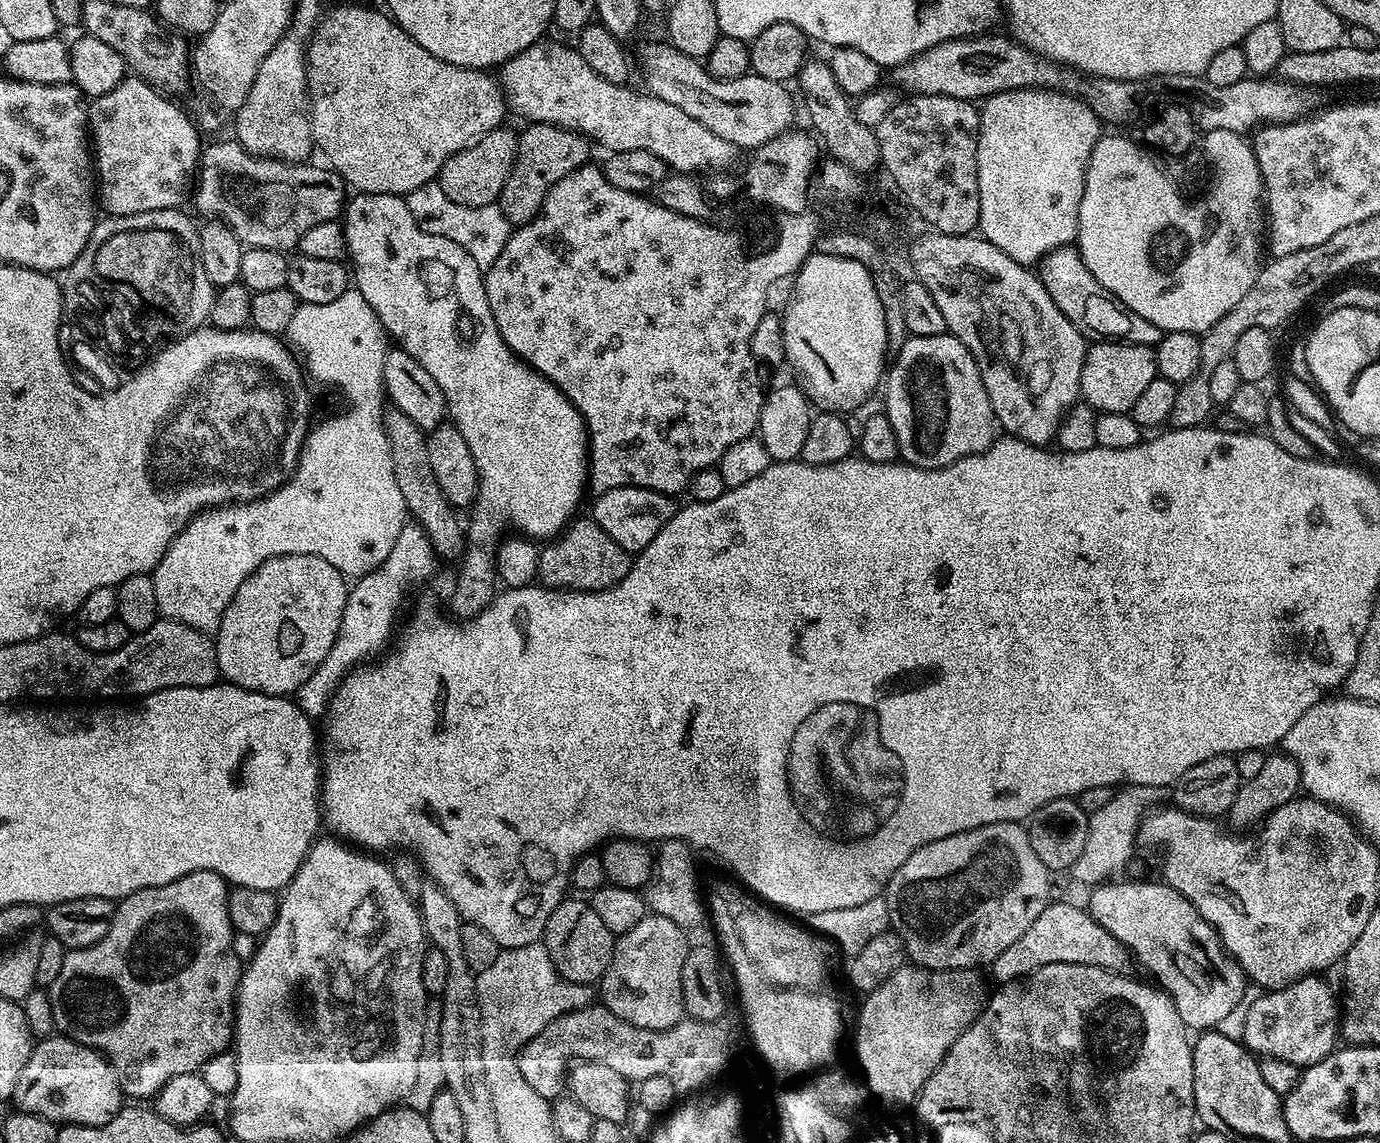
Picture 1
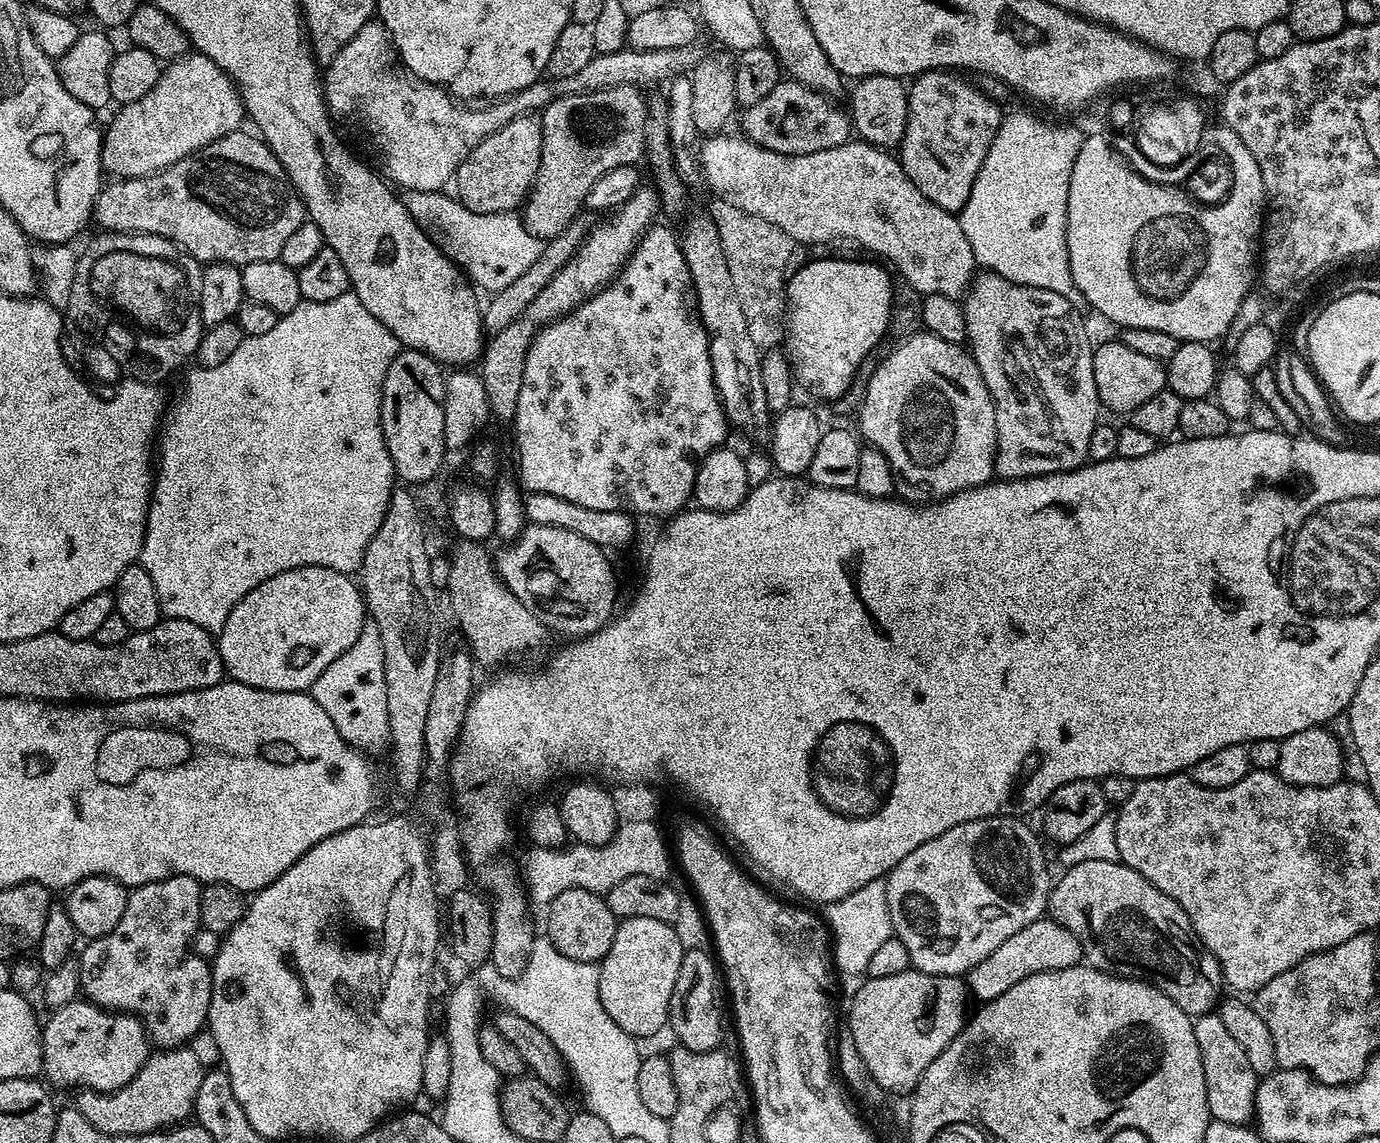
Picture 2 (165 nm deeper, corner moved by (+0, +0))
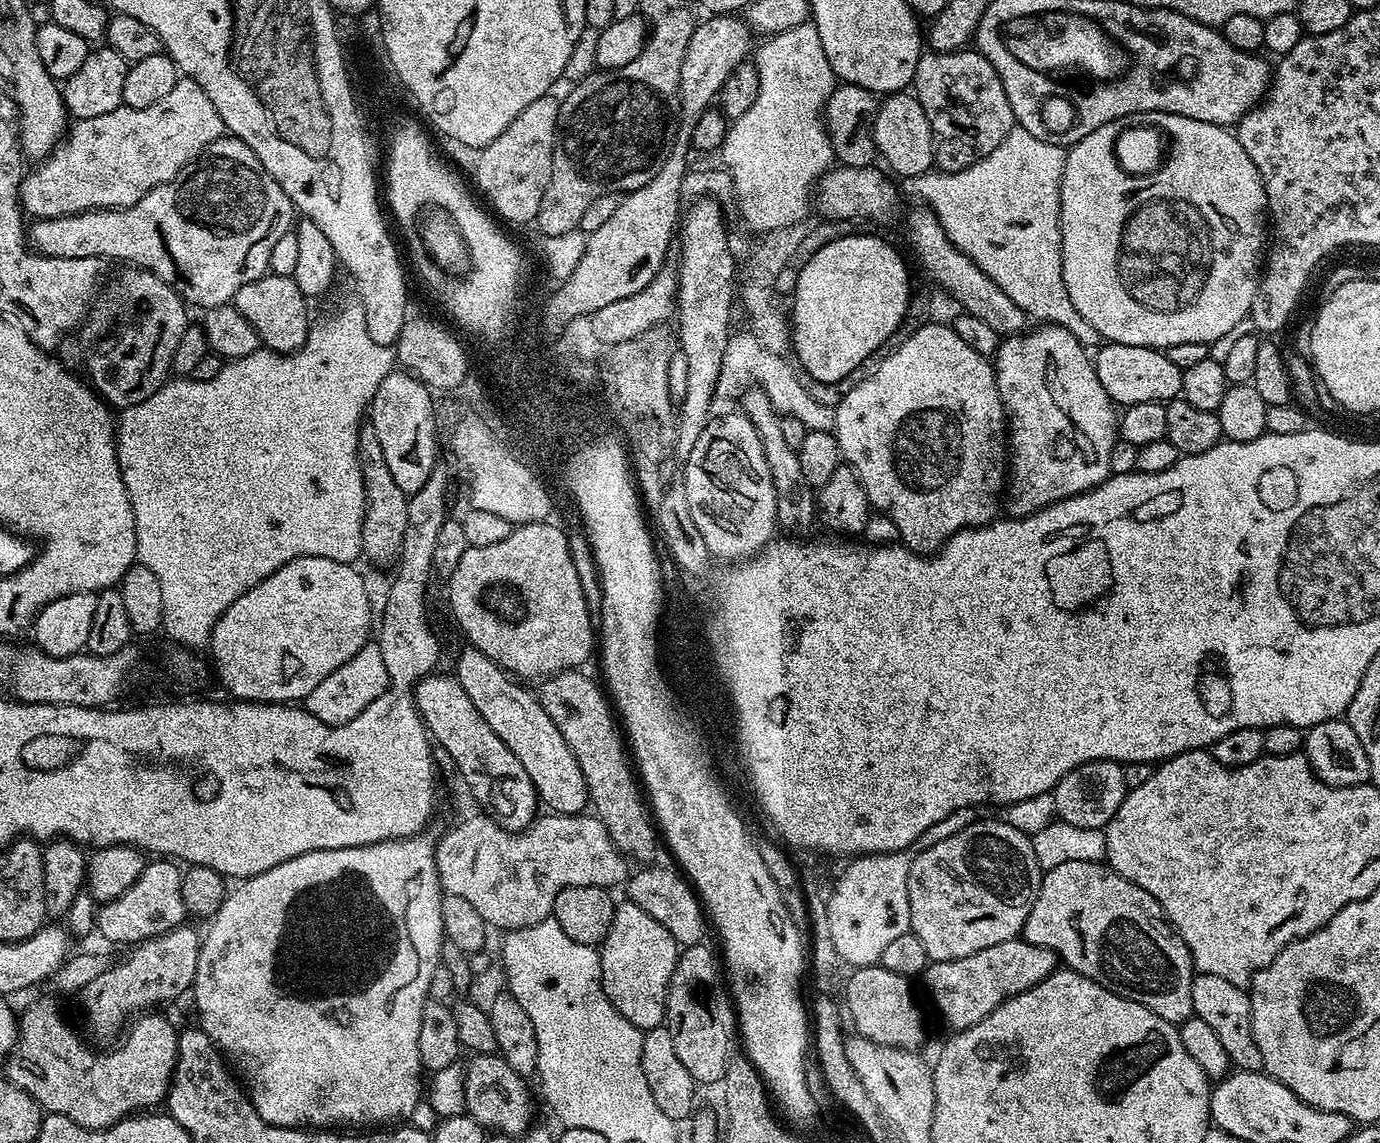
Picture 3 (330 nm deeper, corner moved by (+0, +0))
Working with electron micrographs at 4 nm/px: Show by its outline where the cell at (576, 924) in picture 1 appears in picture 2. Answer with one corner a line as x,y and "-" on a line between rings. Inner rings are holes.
581,888
566,890
547,905
546,912
548,912
546,938
556,947
558,954
566,954
566,958
574,958
574,962
599,965
610,950
610,945
614,943
618,923
610,906
606,906
603,895

